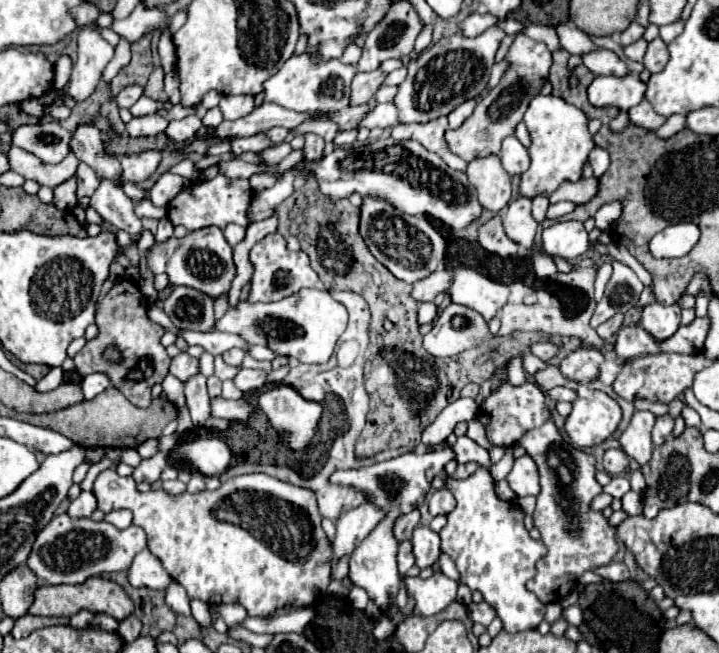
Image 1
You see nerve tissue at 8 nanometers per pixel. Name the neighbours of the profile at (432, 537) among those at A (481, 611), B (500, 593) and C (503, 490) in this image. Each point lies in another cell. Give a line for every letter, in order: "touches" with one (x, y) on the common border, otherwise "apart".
A: apart
B: touches (439, 542)
C: apart

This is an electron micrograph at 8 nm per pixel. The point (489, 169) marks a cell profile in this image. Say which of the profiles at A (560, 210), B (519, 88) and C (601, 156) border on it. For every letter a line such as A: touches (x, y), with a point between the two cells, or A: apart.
A: apart
B: touches (482, 156)
C: apart

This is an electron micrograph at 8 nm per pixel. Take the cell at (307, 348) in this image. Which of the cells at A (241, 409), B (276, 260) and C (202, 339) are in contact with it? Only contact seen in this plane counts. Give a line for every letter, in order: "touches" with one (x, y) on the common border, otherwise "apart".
A: apart
B: touches (285, 298)
C: touches (233, 333)

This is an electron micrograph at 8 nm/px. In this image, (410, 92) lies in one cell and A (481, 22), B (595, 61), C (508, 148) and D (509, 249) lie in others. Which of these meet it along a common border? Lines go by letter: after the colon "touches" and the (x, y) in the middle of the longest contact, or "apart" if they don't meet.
A: touches (477, 35)
B: apart
C: apart
D: apart

